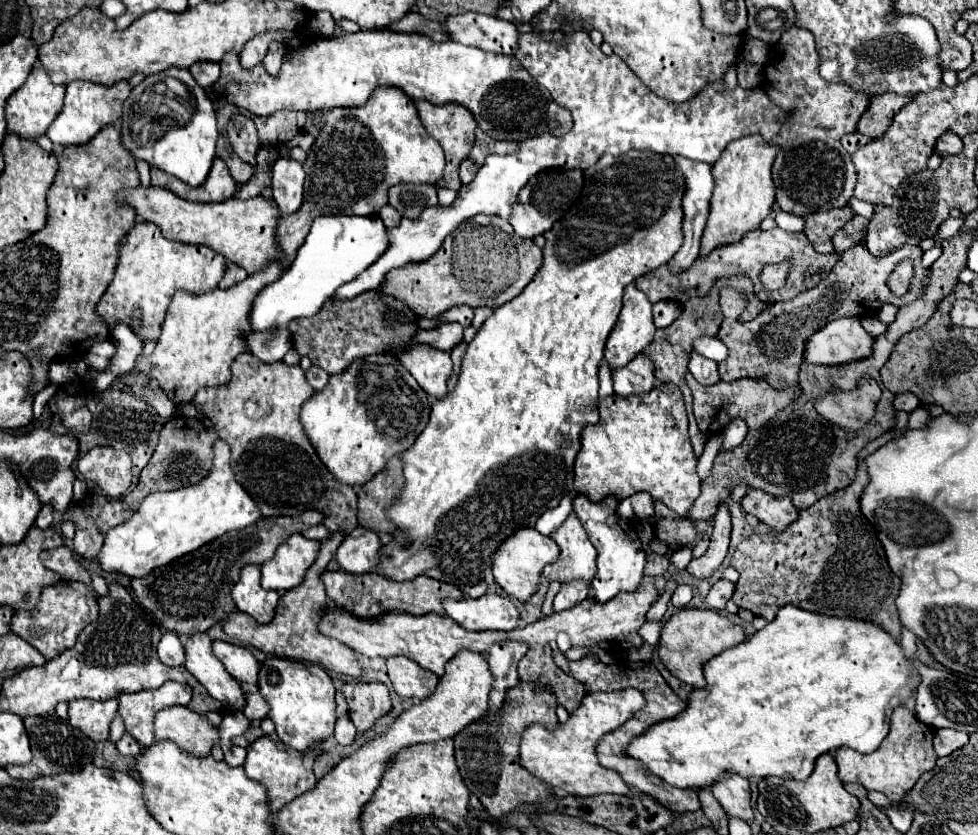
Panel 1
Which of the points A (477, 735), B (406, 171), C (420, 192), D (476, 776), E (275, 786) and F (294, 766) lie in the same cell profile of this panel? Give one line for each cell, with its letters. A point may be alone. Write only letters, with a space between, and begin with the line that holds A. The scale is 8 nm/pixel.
A D
B
C
E F

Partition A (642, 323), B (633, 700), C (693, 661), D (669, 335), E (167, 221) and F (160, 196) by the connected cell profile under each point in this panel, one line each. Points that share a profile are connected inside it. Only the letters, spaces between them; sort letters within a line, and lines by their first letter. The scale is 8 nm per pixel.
A
B
C
D
E F

